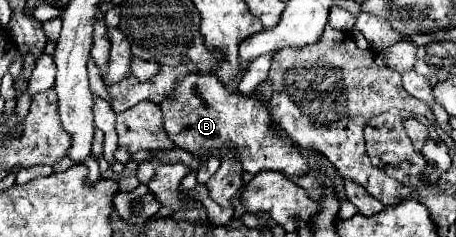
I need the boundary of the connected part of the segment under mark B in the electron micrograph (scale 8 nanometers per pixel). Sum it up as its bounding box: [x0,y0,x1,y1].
[161,74,309,174]

